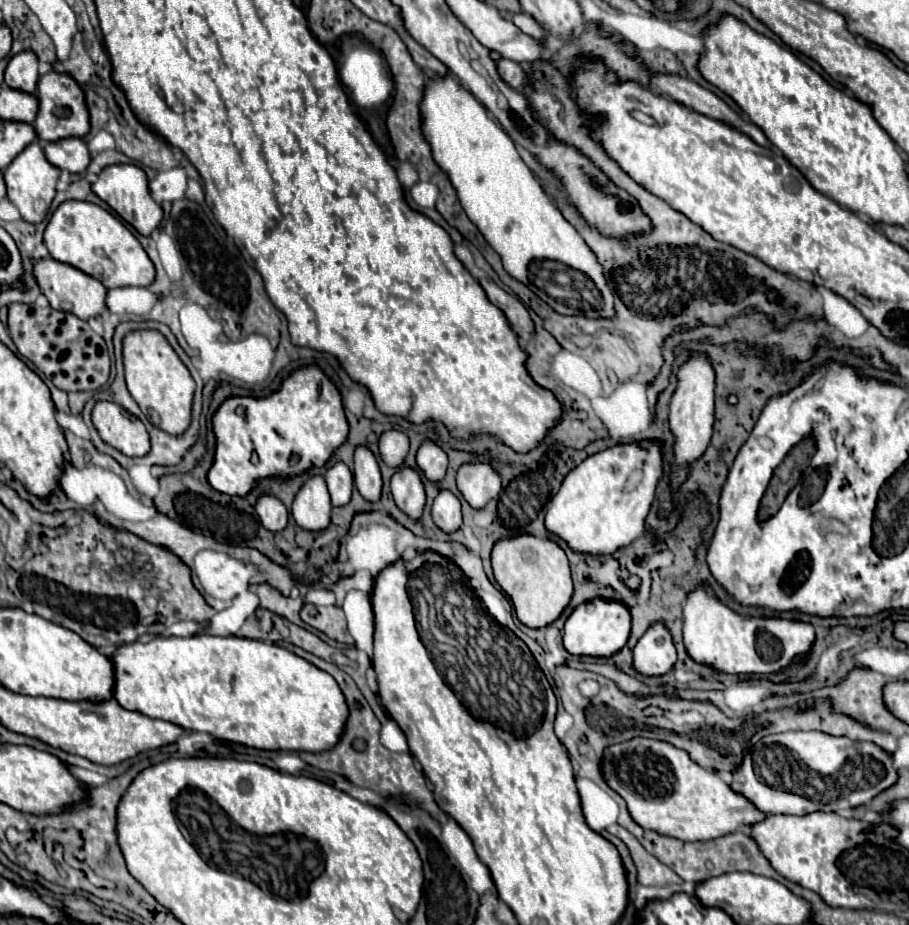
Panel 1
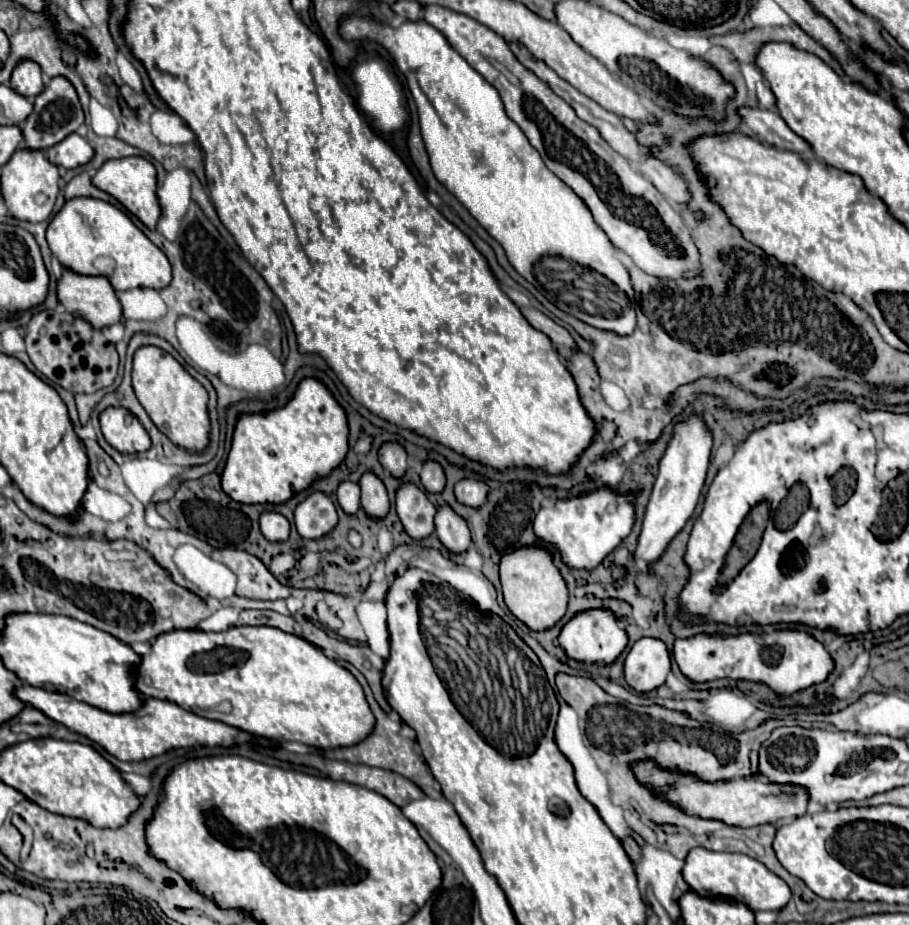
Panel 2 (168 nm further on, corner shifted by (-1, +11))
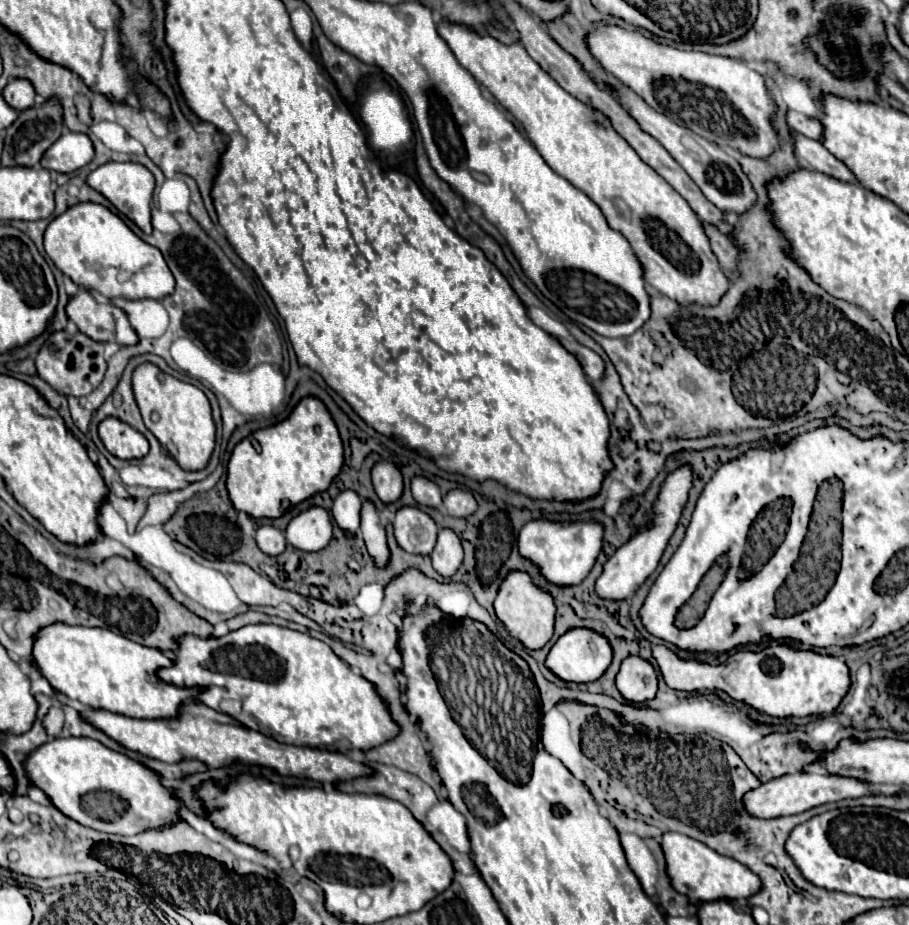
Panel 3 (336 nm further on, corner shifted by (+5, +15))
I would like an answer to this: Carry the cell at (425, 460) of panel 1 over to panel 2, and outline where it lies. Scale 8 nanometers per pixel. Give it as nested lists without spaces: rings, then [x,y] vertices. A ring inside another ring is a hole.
[[[426,460],[420,470],[420,480],[428,492],[442,492],[446,484],[444,468],[434,460]]]

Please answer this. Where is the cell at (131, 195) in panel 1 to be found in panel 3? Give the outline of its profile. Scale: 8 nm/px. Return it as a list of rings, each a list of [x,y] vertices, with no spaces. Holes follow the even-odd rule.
[[[106,162],[86,178],[86,184],[106,196],[126,218],[130,218],[144,234],[152,234],[150,224],[150,204],[154,192],[154,176],[148,168],[136,162]]]

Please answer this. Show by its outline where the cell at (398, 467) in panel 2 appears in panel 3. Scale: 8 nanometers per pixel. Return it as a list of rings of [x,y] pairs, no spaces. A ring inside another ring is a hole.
[[[378,462],[372,468],[372,484],[384,504],[392,504],[402,496],[402,474],[390,462]]]

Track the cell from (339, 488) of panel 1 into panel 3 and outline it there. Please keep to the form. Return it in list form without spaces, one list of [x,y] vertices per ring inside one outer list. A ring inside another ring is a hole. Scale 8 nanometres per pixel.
[[[352,490],[340,492],[334,500],[332,516],[348,536],[356,536],[356,532],[360,530],[360,508],[362,508],[362,498]]]

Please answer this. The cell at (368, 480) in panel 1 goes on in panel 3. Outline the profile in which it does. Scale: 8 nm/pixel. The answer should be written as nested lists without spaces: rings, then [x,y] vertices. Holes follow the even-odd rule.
[[[364,500],[364,504],[362,504],[360,530],[362,530],[362,538],[366,542],[368,554],[372,556],[376,568],[386,568],[388,560],[390,560],[390,550],[386,544],[386,532],[384,532],[384,526],[380,524],[380,518],[378,518],[374,504],[368,500]]]

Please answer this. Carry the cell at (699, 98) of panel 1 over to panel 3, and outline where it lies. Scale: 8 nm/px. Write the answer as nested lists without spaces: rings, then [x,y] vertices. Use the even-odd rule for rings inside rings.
[[[796,132],[796,146],[794,148],[796,148],[796,156],[806,160],[808,164],[812,164],[814,170],[818,170],[826,176],[832,176],[840,182],[858,184],[856,176],[848,170],[848,166],[844,162],[840,162],[836,156],[832,156],[820,142],[810,140],[810,138]]]

